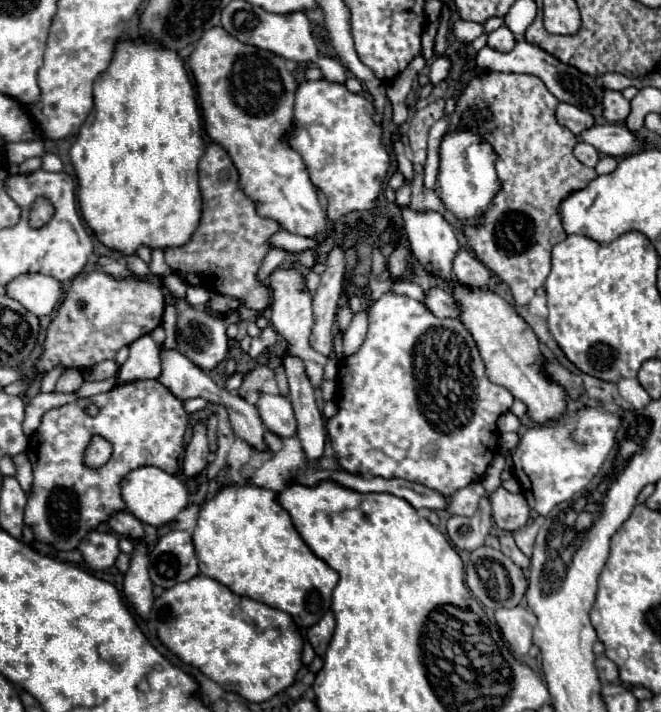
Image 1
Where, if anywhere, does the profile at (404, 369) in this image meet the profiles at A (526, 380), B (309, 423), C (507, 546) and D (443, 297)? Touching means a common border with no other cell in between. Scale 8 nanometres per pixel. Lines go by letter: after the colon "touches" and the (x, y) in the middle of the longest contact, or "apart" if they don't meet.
A: touches (483, 362)
B: touches (326, 430)
C: apart
D: touches (436, 315)

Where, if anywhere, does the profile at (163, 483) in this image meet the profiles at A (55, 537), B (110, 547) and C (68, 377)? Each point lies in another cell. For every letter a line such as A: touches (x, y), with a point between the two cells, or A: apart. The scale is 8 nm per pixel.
A: touches (133, 470)
B: apart
C: apart

